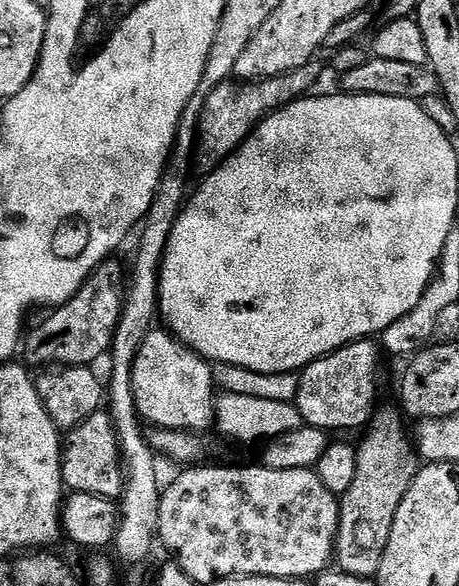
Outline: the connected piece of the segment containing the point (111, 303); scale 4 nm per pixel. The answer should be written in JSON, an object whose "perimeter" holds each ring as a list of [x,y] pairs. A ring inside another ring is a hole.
{"perimeter":[[[110,259],[97,269],[91,280],[68,304],[54,308],[46,319],[45,338],[37,345],[37,361],[41,367],[62,365],[92,366],[113,347],[127,292],[127,269]]]}

